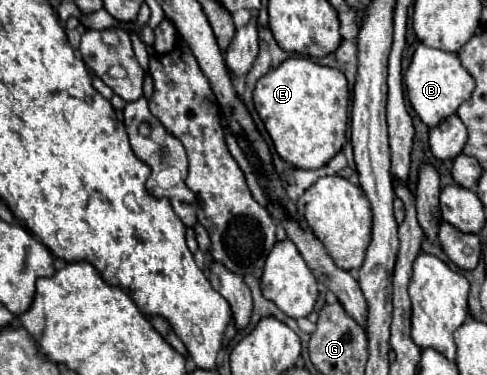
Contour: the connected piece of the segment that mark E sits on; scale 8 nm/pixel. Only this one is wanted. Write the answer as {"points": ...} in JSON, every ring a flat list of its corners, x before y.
{"points":[[308,57,286,59,280,67,258,79,254,87,254,107,274,143,276,153,294,167,320,169,324,167,346,143,348,127,348,85,342,71,318,65]]}

